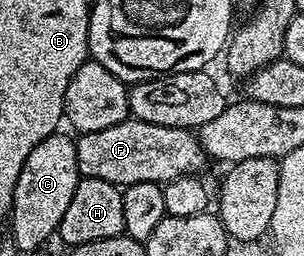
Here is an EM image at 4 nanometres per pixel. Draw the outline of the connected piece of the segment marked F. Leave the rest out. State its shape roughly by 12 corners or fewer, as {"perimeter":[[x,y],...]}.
{"perimeter":[[131,116],[78,134],[82,178],[125,188],[197,175],[193,129]]}

